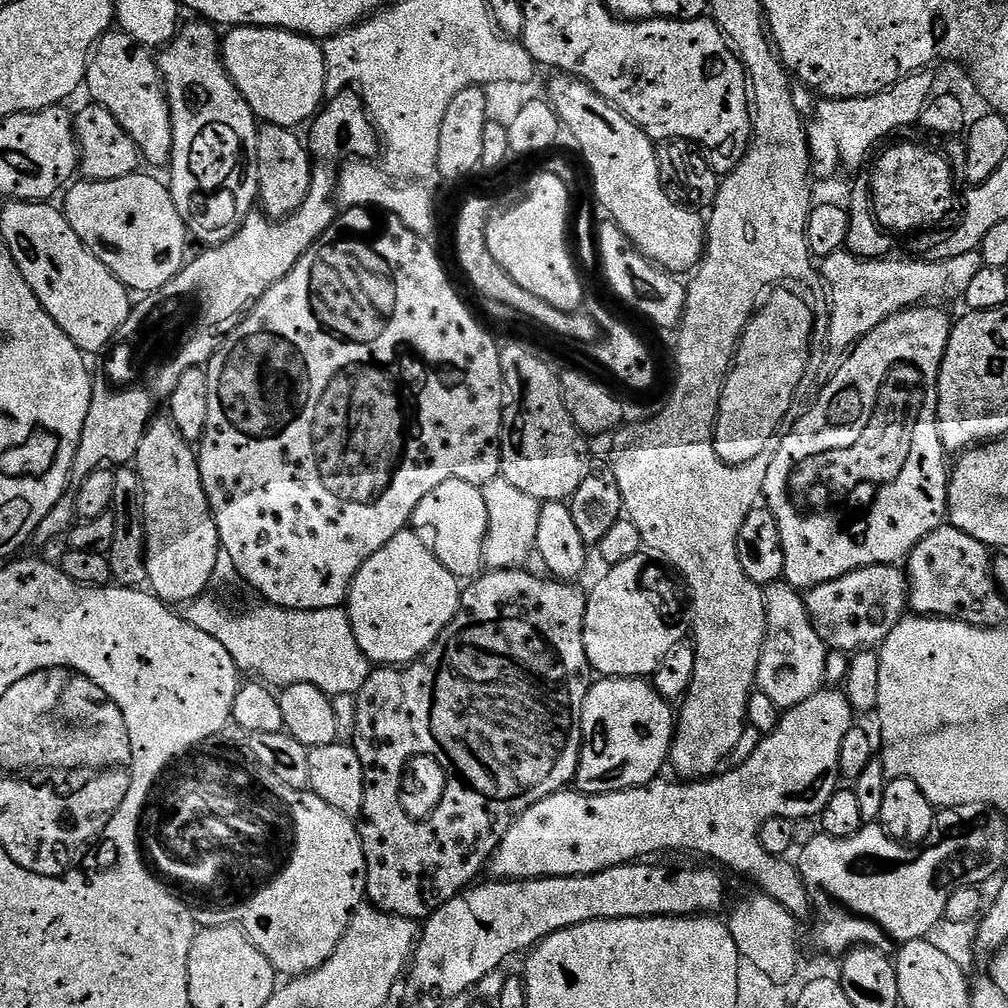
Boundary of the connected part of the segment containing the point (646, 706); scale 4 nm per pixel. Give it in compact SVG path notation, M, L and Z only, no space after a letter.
M600 678L589 687L586 694L586 702L582 702L582 714L580 715L580 733L584 739L580 745L580 765L576 767L575 791L582 792L586 796L601 796L607 792L625 792L627 788L642 788L652 783L661 775L660 772L669 763L672 755L672 742L676 739L677 713L669 701L663 700L652 687L651 683L644 678Z

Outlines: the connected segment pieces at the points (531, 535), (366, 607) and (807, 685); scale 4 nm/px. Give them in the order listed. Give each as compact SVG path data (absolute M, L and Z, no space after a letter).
M502 478L492 480L482 488L486 498L488 511L488 533L484 539L484 562L489 569L520 568L534 552L536 535L538 534L538 514L541 501L530 498L530 494L522 494L510 486Z
M419 532L394 534L352 579L346 611L362 654L376 666L413 664L438 639L460 608L461 581L433 554Z
M783 580L767 585L767 634L762 646L762 658L756 671L756 688L774 702L774 706L787 710L806 702L826 684L826 660L830 649L818 638L812 620L805 609L803 595Z

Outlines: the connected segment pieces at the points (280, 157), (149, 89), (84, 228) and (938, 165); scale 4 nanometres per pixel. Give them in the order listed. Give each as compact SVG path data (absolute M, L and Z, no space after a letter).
M261 123L256 137L258 138L258 182L260 183L259 207L266 215L283 218L294 214L310 190L314 161L306 147L305 141L296 137L291 128Z
M119 30L108 31L96 45L92 58L88 62L86 77L86 92L95 103L101 104L114 118L118 118L118 126L134 138L138 146L143 163L167 165L172 159L172 123L170 122L170 106L168 95L164 93L164 79L160 76L160 66L157 57L149 49L134 38L130 38Z
M137 174L113 180L77 179L63 193L65 196L62 211L66 222L74 226L74 234L82 238L86 247L122 281L125 288L133 293L156 294L162 286L166 286L166 282L170 282L180 273L181 268L189 259L190 233L184 224L184 219L180 217L174 206L169 185L165 181L163 184L152 176L144 175Z
M904 142L890 147L876 162L870 171L869 195L872 198L873 212L880 227L892 234L912 232L940 223L954 206L955 173L951 161L920 144Z

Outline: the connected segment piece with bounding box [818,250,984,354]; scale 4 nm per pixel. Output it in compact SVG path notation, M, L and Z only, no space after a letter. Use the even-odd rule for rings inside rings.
M841 250L823 257L818 272L824 275L828 283L828 296L832 299L832 317L828 320L828 344L839 354L847 353L855 348L856 343L874 326L878 326L888 316L900 312L904 308L915 308L925 302L944 302L947 296L963 297L966 286L970 286L970 278L978 274L978 270L984 267L979 251L970 254L962 254L953 260L936 260L927 264L924 260L892 260L893 258L881 258L878 260L864 260L853 252Z

